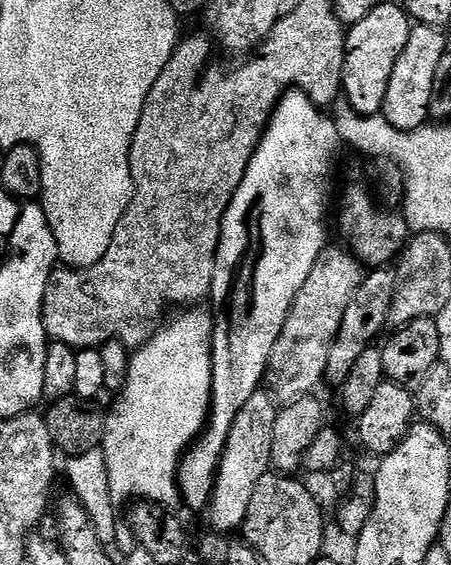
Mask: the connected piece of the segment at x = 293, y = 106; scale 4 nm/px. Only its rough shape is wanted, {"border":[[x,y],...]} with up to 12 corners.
{"border":[[281,97],[221,225],[213,395],[181,457],[204,511],[324,252],[337,123]]}

